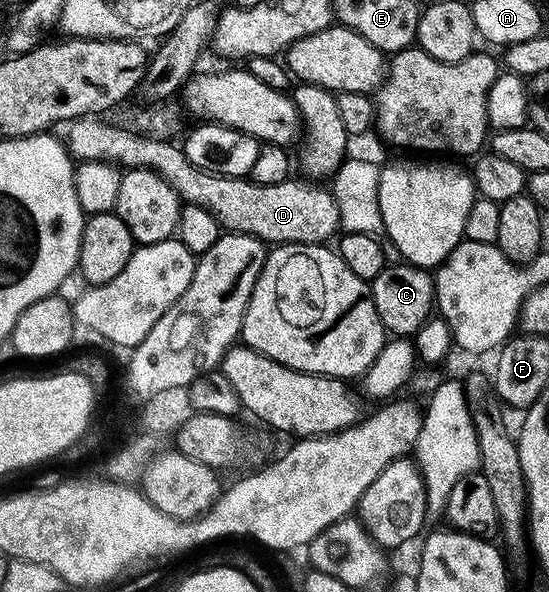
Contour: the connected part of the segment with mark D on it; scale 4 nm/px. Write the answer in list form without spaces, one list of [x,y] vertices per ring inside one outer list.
[[[87,116],[75,118],[73,122],[65,127],[64,145],[70,151],[71,159],[78,162],[112,162],[126,170],[148,169],[159,174],[175,190],[183,203],[204,208],[214,217],[223,231],[232,234],[247,234],[256,236],[261,242],[267,244],[285,244],[295,242],[296,244],[308,244],[317,246],[329,243],[339,233],[338,209],[333,193],[326,190],[325,185],[311,184],[309,181],[294,182],[287,180],[280,184],[260,184],[245,178],[229,178],[223,174],[213,174],[207,170],[196,168],[192,160],[182,151],[181,145],[165,142],[162,136],[149,136],[135,129],[124,130],[120,126],[113,126],[110,122],[102,122],[101,117]]]

